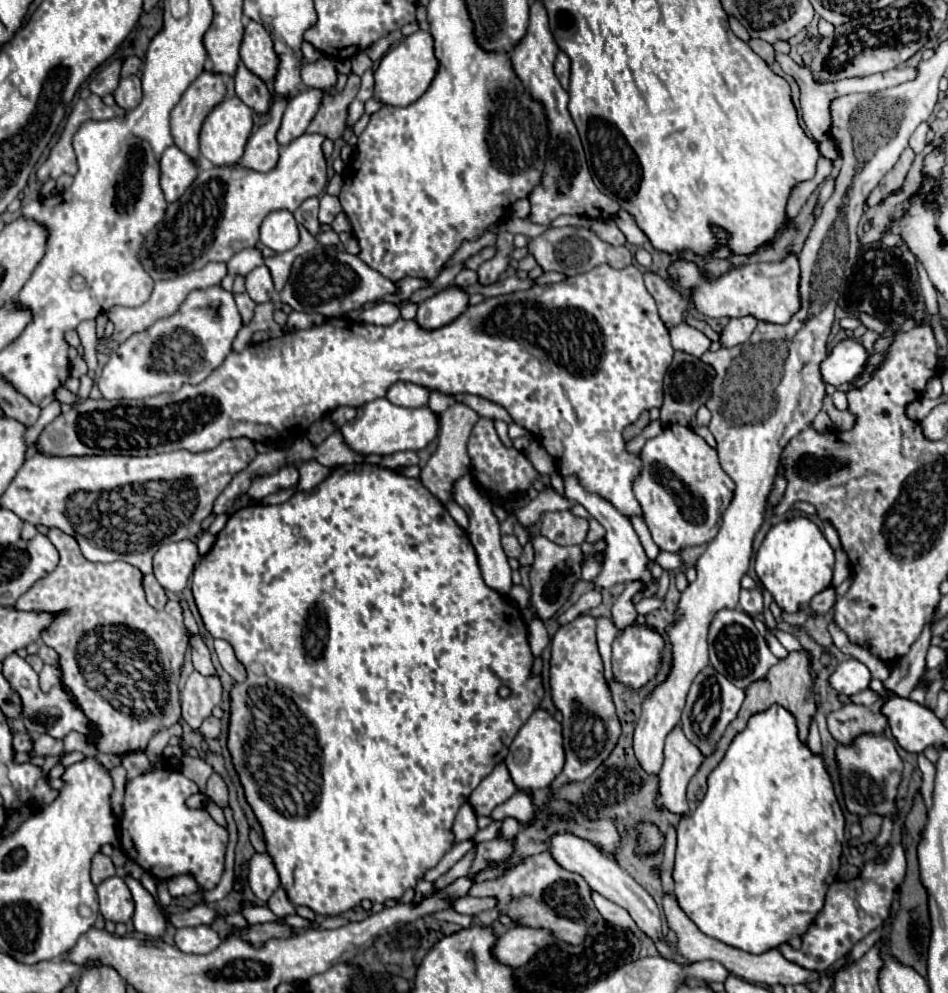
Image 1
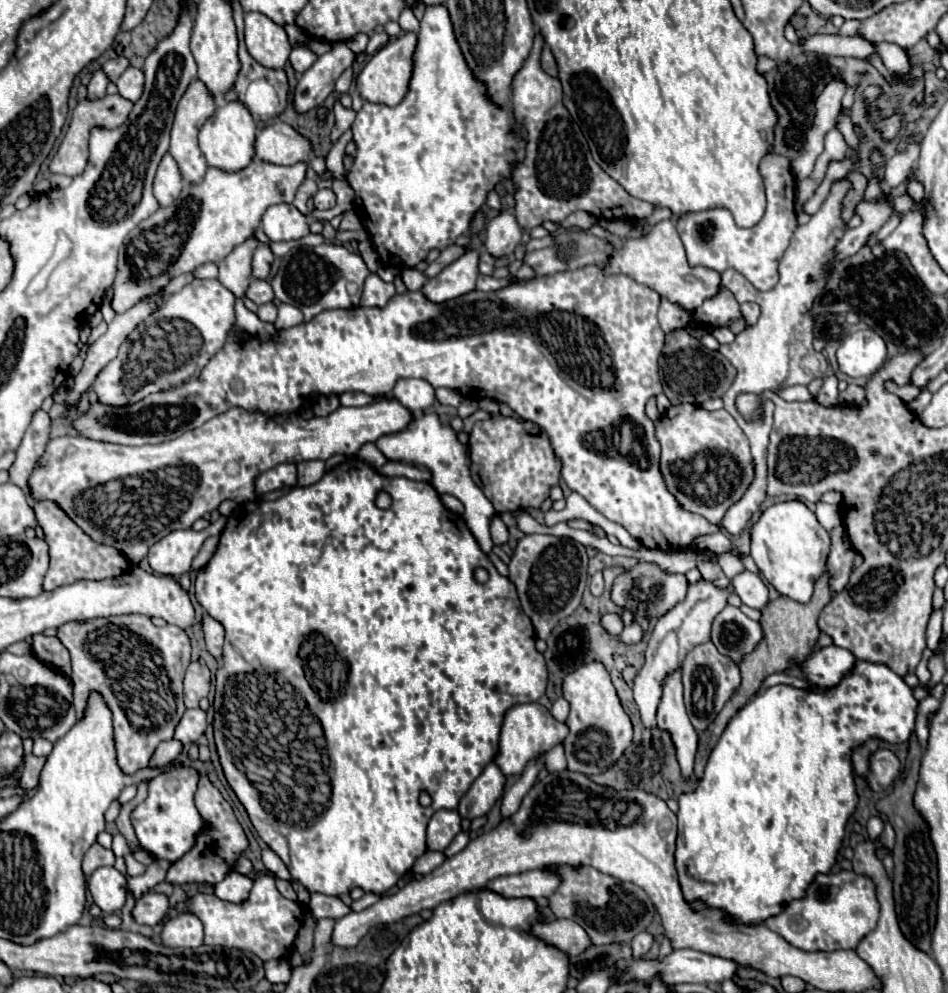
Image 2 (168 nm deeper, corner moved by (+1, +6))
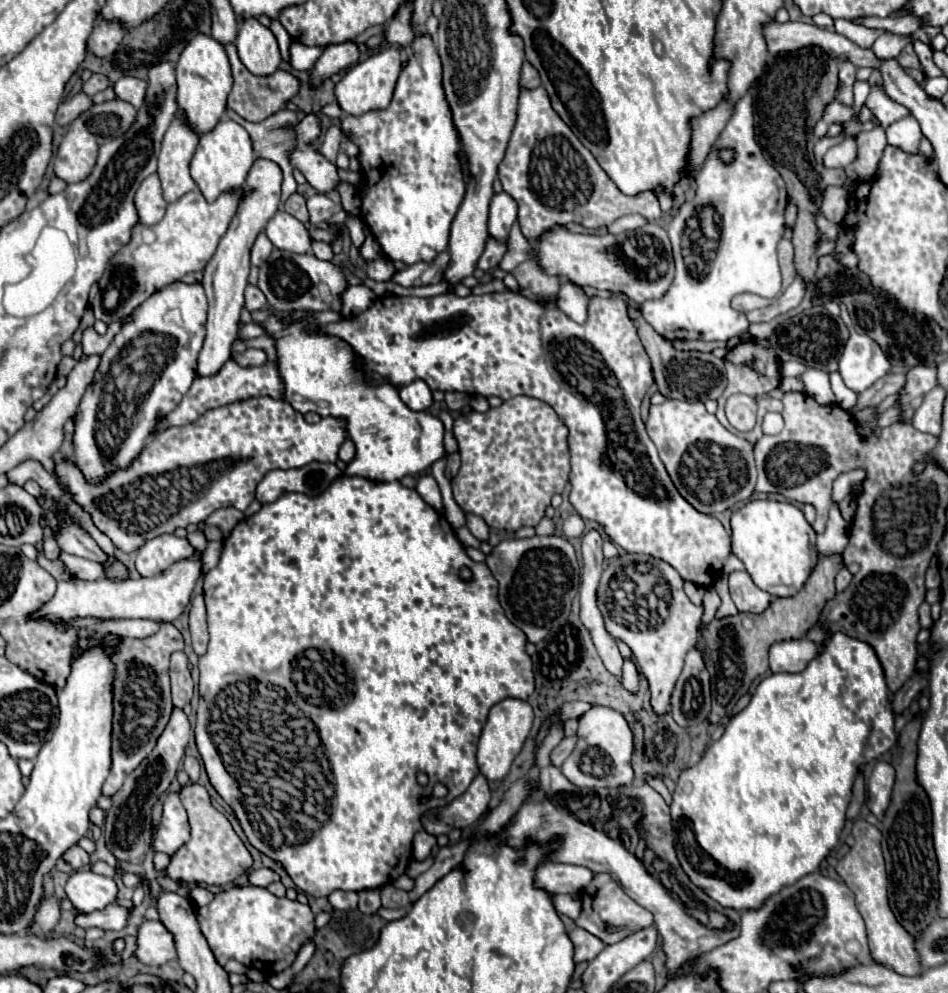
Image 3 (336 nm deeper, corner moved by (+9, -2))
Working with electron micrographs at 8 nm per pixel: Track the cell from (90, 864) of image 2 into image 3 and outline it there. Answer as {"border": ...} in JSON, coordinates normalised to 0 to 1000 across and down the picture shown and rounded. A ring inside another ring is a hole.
{"border":[[[74,852],[59,868],[59,876],[63,878],[70,878],[70,880],[76,880],[80,876],[86,876],[86,874],[93,874],[95,872],[95,864],[93,860],[84,854],[84,852]]]}

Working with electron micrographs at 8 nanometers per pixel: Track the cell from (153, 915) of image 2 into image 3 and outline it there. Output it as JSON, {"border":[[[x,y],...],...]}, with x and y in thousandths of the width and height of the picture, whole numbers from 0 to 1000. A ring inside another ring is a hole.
{"border":[[[114,910],[110,916],[101,918],[82,918],[78,931],[84,935],[108,935],[108,937],[129,937],[135,931],[135,914],[127,910]]]}

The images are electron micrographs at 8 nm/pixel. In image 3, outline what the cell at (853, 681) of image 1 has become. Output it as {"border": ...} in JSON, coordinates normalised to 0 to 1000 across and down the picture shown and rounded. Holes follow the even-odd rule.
{"border":[[[852,642],[825,645],[812,653],[814,677],[846,677],[850,669],[863,659],[863,651]]]}

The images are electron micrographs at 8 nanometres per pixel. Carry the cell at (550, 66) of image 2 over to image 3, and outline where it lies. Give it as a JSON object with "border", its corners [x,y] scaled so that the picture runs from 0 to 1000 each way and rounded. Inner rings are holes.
{"border":[[[553,62],[551,64],[551,73],[549,73],[549,87],[551,89],[568,89],[570,87],[570,79],[568,79],[568,73],[563,70],[563,66],[559,62]]]}

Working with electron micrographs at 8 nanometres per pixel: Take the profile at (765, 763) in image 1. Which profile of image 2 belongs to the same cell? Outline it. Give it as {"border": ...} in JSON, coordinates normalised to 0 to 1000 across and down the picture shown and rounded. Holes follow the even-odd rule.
{"border":[[[909,665],[903,667],[897,681],[892,681],[882,693],[869,699],[840,695],[833,691],[816,691],[795,701],[766,731],[764,739],[759,741],[755,753],[751,755],[747,763],[743,781],[736,788],[736,794],[730,800],[719,800],[715,804],[717,816],[715,816],[715,844],[713,844],[713,864],[715,864],[713,876],[717,882],[717,892],[719,892],[719,900],[724,908],[726,910],[741,908],[745,914],[764,916],[768,920],[766,924],[768,928],[785,931],[785,933],[800,933],[800,931],[806,931],[810,924],[823,920],[829,912],[827,908],[848,904],[852,892],[859,888],[859,882],[863,878],[876,878],[878,870],[882,868],[882,860],[885,859],[891,841],[892,828],[905,808],[905,802],[901,796],[901,783],[899,783],[899,767],[897,767],[899,753],[920,741],[937,745],[939,749],[960,745],[964,731],[966,731],[966,717],[968,717],[968,705],[964,703],[962,693],[947,679],[939,677],[930,669],[918,669]]]}

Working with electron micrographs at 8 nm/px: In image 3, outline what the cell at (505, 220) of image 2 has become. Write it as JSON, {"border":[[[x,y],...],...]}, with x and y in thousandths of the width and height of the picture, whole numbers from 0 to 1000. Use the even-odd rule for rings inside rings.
{"border":[[[525,193],[517,201],[517,220],[515,220],[515,234],[517,238],[525,238],[525,242],[536,240],[536,234],[546,218],[546,207],[536,193]]]}

